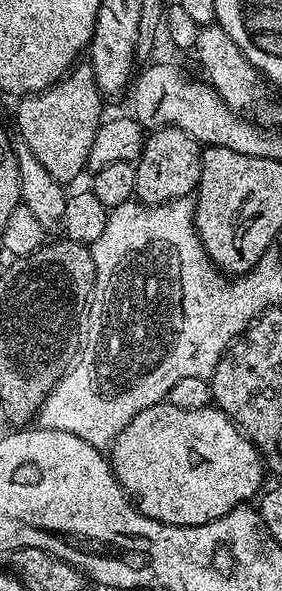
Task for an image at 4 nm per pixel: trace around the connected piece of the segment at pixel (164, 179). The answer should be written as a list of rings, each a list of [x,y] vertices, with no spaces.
[[[163,127],[153,132],[143,142],[142,153],[136,160],[133,198],[153,205],[189,196],[198,185],[199,162],[200,144],[187,131],[178,127]]]

